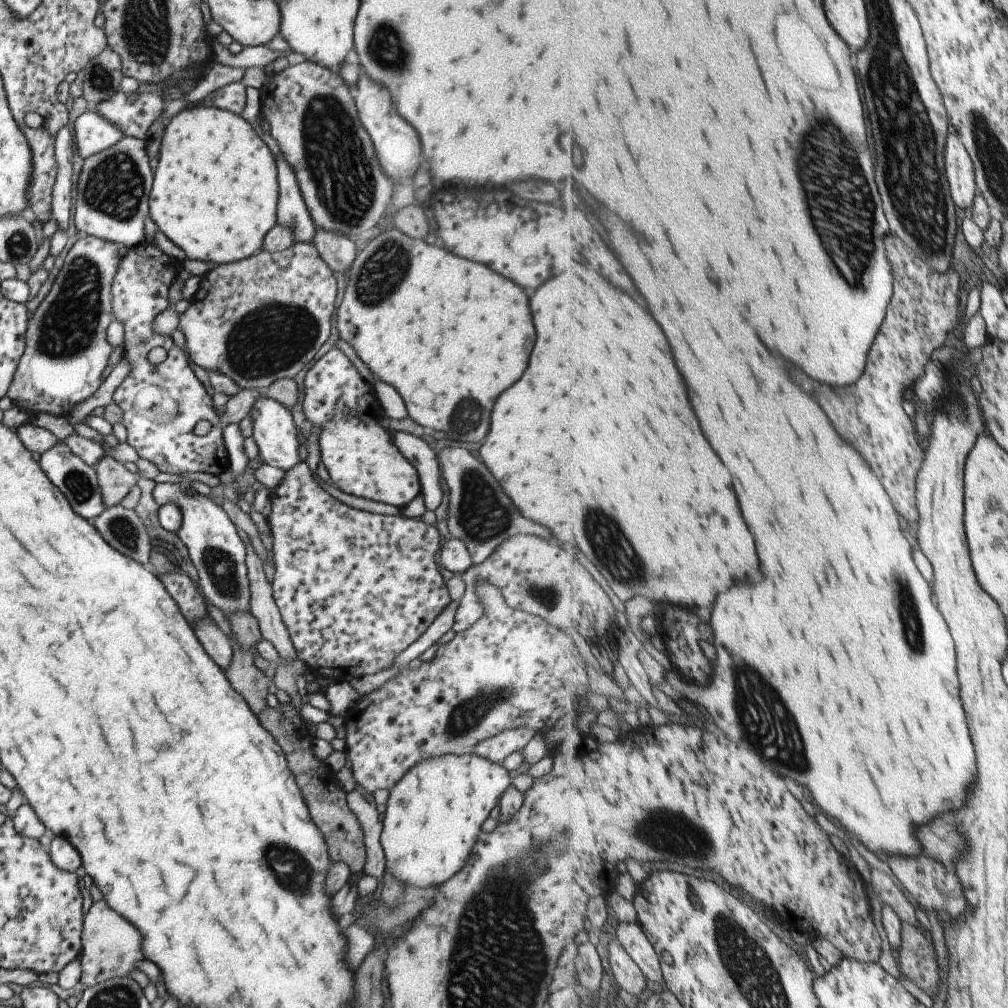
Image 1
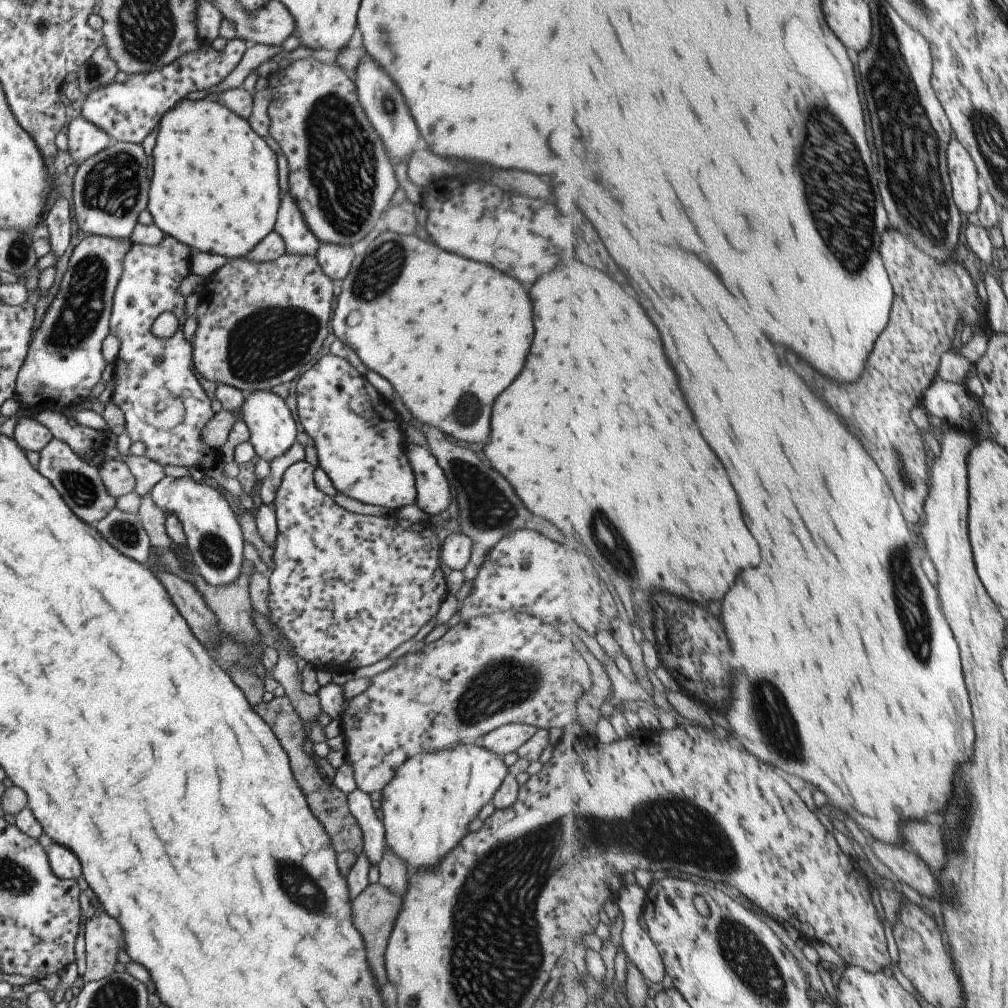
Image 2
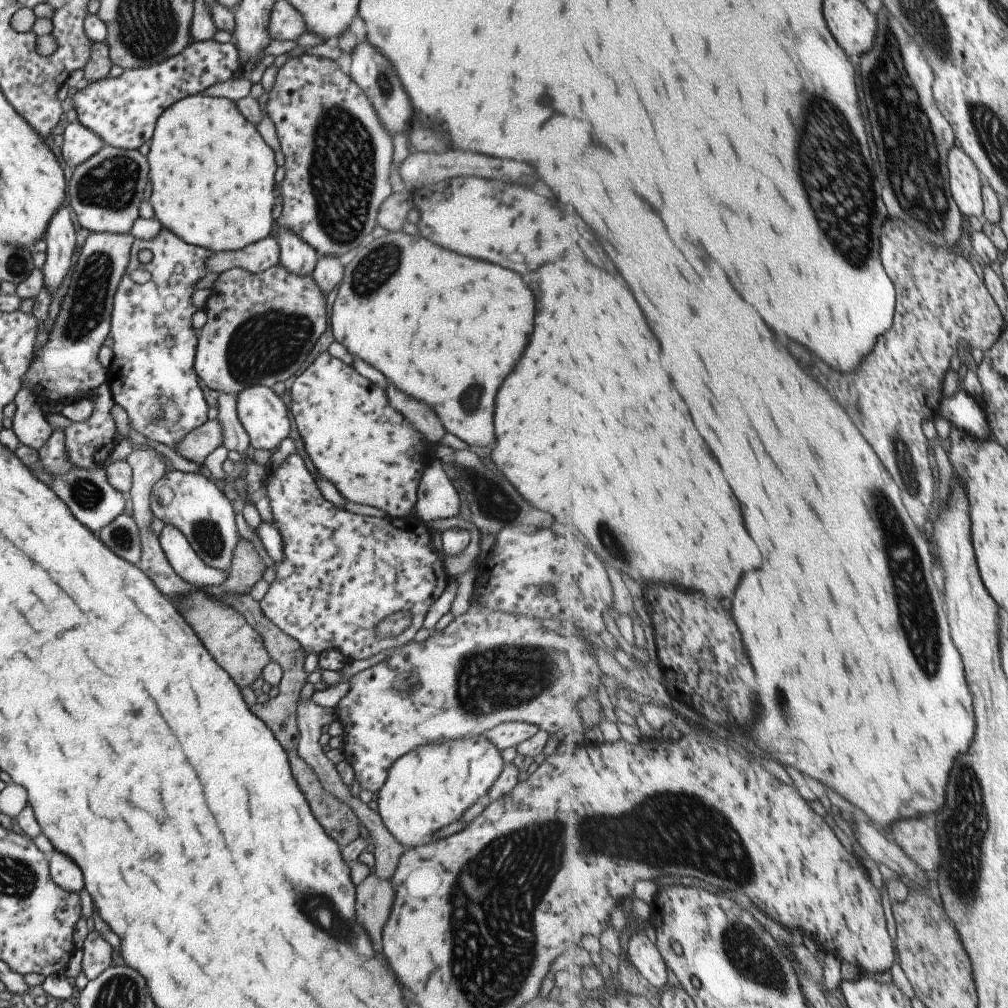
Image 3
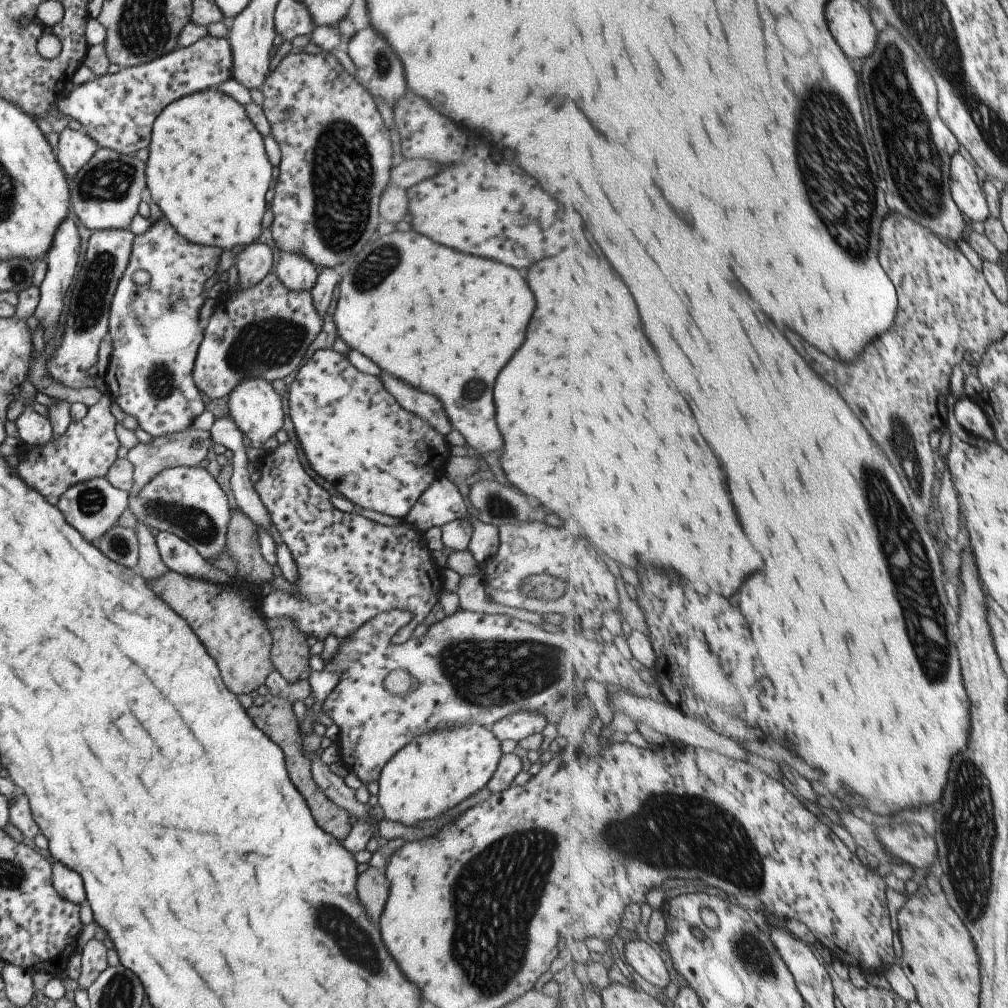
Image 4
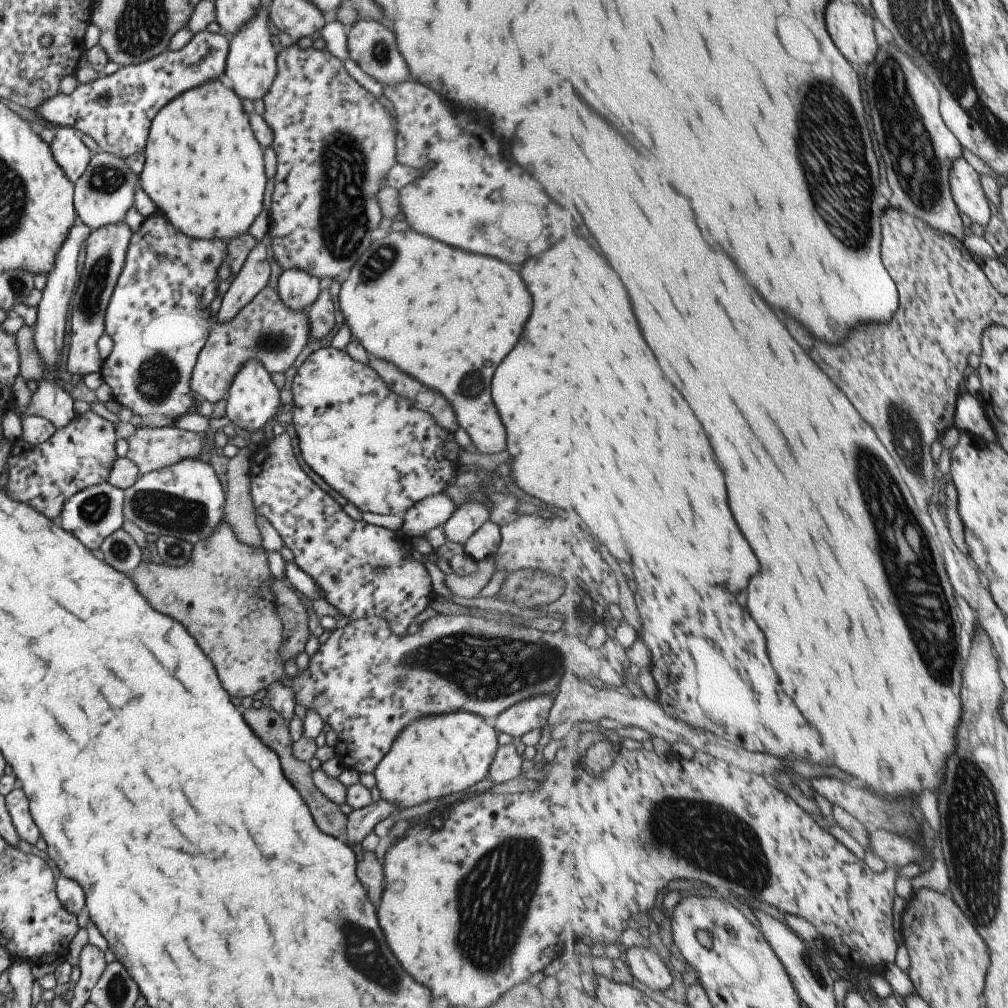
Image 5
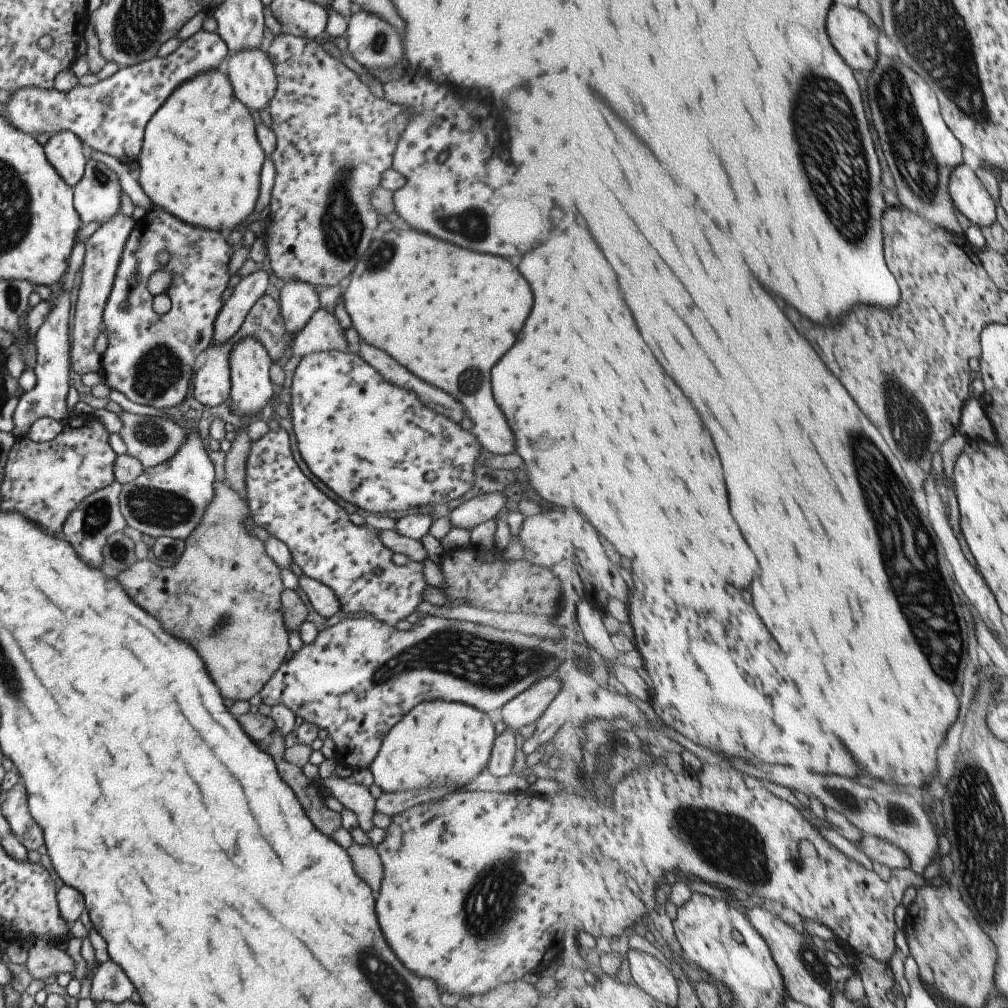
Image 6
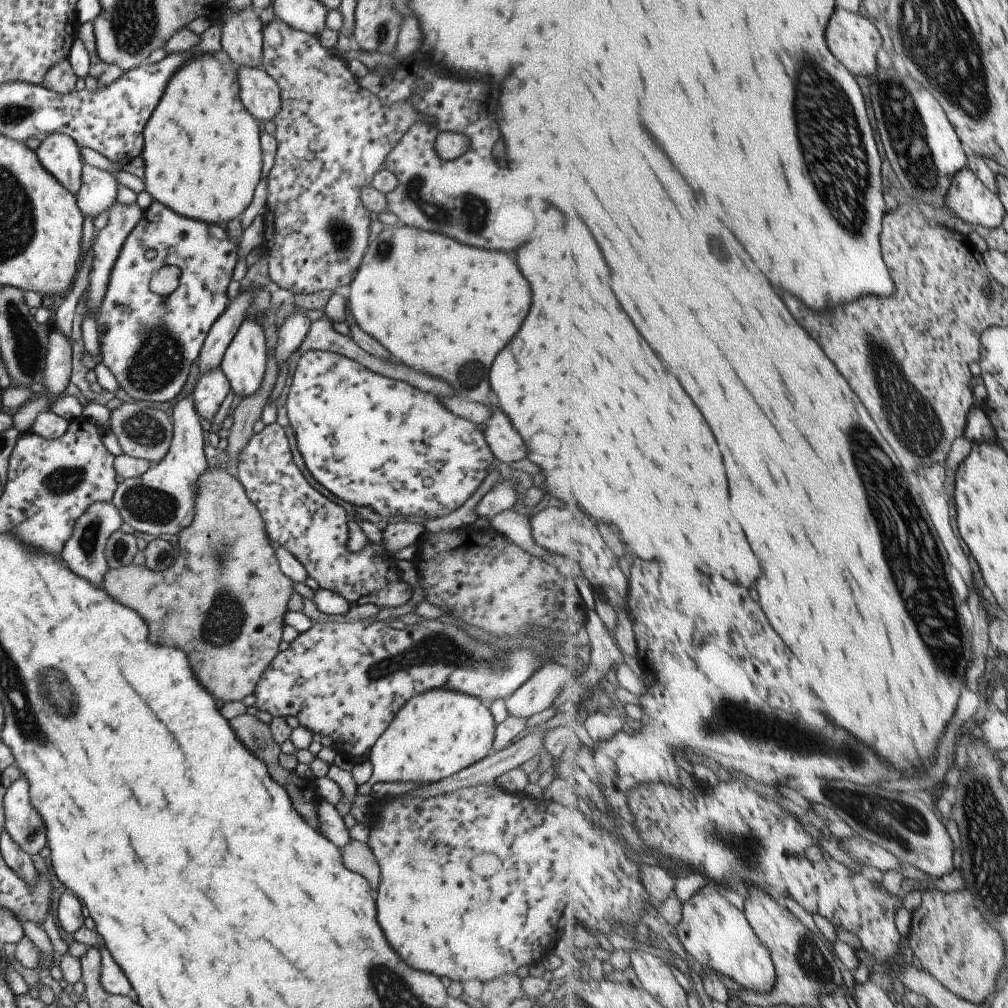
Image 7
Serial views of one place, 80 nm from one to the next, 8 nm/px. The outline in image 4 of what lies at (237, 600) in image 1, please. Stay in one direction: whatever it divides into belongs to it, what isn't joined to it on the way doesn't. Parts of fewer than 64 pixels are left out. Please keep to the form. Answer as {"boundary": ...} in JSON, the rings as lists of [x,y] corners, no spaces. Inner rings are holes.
{"boundary":[[[177,465],[159,471],[134,495],[128,494],[128,509],[139,523],[187,541],[204,559],[214,559],[225,547],[231,510],[223,490],[203,468]]]}

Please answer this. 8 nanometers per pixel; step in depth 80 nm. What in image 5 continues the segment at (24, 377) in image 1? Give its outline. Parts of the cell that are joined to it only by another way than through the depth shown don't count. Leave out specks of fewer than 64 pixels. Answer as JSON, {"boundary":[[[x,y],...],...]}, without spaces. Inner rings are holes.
{"boundary":[[[119,221],[91,231],[85,240],[85,259],[77,287],[72,292],[71,310],[69,310],[69,350],[65,354],[66,370],[77,378],[90,372],[100,372],[102,360],[97,353],[95,343],[104,331],[104,314],[114,284],[124,263],[125,251],[132,230]]]}

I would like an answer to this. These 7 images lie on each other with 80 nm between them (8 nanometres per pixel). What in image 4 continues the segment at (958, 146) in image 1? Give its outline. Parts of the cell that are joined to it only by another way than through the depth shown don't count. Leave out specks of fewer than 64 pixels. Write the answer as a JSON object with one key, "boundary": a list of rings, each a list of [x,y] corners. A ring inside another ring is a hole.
{"boundary":[[[961,154],[952,158],[951,190],[957,206],[971,221],[985,222],[991,216],[984,187],[981,187],[977,169],[973,168]]]}

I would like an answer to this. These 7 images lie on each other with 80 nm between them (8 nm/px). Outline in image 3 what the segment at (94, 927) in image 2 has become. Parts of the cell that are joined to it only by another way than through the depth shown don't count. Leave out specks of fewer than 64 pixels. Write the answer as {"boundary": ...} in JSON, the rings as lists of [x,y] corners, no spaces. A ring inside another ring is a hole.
{"boundary":[[[93,930],[86,934],[81,946],[80,971],[87,980],[97,978],[111,964],[111,946]]]}

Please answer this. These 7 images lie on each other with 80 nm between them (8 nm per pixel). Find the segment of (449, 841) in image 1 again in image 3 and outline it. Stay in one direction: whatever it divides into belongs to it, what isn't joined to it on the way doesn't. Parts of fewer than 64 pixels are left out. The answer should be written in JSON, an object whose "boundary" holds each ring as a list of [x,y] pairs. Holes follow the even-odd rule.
{"boundary":[[[484,735],[419,745],[401,755],[388,768],[385,780],[377,791],[378,815],[385,828],[406,848],[430,843],[434,841],[431,836],[437,828],[454,822],[477,797],[486,794],[500,775],[503,765],[500,750]]]}

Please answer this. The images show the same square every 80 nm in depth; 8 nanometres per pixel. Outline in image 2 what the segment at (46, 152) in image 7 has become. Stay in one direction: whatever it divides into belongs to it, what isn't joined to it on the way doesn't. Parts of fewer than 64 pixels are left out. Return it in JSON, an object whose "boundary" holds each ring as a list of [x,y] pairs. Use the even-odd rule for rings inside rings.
{"boundary":[[[79,116],[63,129],[67,137],[67,154],[71,160],[82,163],[110,144],[110,138],[102,130]]]}

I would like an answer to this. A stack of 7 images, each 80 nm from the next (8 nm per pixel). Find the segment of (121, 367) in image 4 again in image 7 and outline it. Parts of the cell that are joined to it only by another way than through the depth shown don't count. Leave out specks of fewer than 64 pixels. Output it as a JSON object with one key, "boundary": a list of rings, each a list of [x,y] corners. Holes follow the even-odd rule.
{"boundary":[[[153,200],[143,209],[141,218],[123,241],[109,271],[108,283],[96,314],[96,326],[105,326],[103,333],[98,334],[100,347],[97,357],[113,374],[118,386],[133,400],[163,402],[171,400],[181,390],[205,335],[227,308],[225,290],[232,280],[237,249],[237,243],[228,239],[224,226],[175,214]],[[165,265],[177,266],[180,277],[177,288],[162,301],[162,296],[155,294],[148,282],[151,275]]]}

